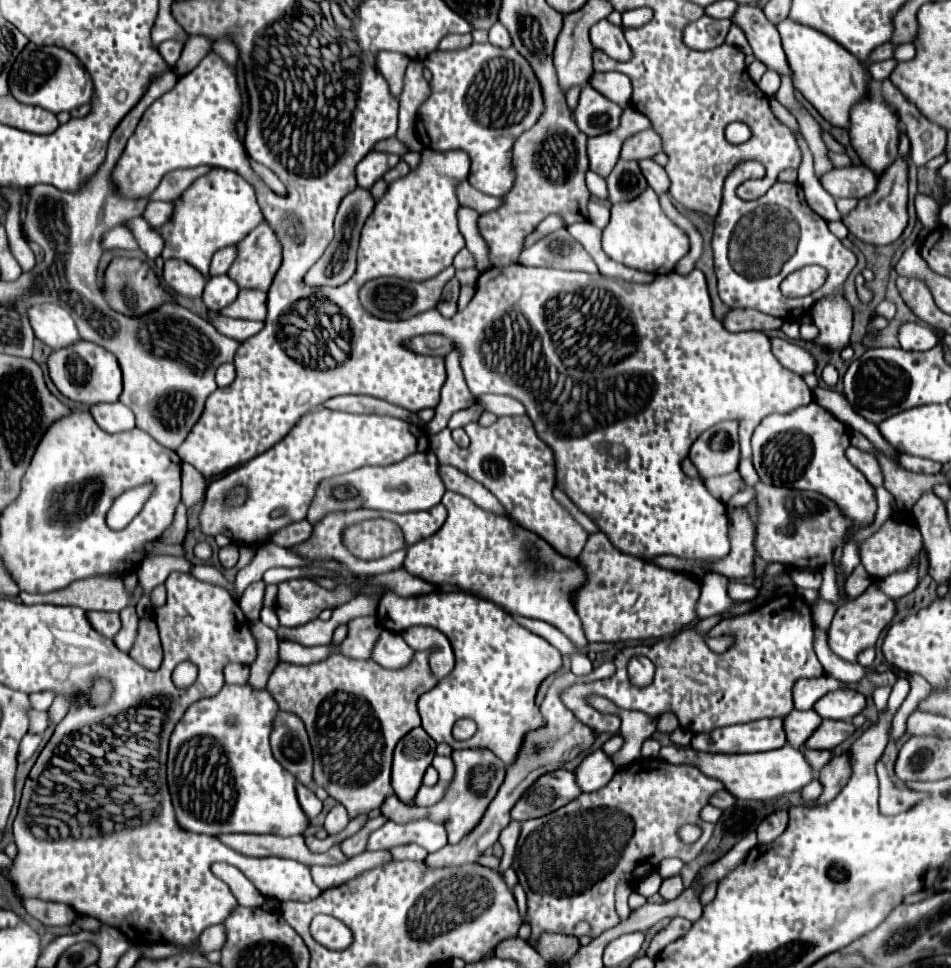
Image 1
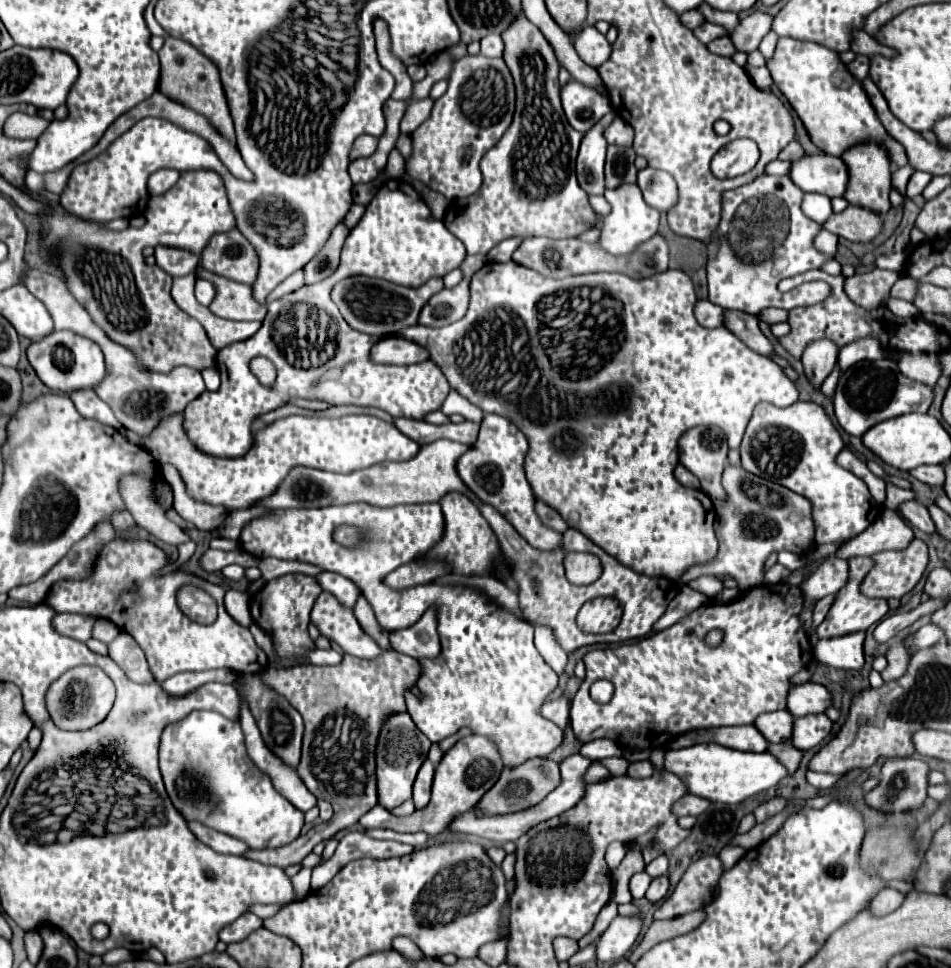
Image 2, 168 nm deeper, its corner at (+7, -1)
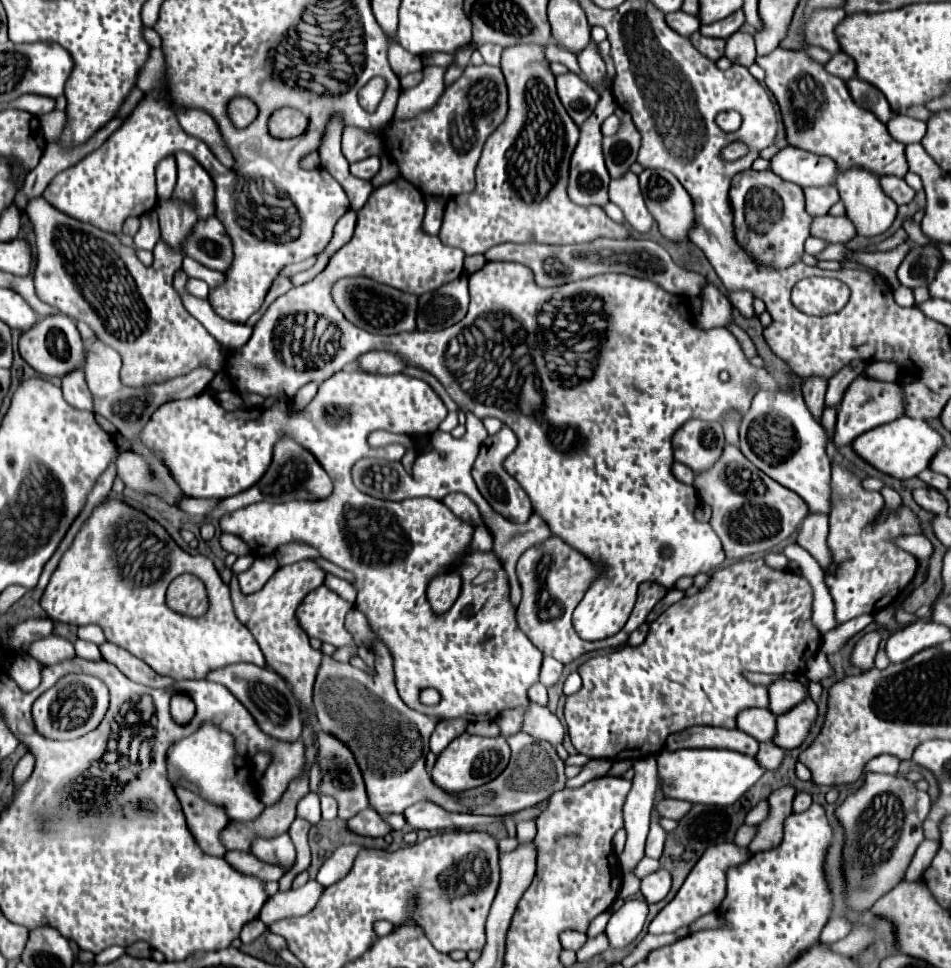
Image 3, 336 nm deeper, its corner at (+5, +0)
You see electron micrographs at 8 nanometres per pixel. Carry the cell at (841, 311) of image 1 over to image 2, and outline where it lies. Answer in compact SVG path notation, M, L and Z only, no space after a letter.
M813 340L801 356L801 362L805 366L807 378L819 388L823 380L829 376L829 372L835 368L839 356L839 346L827 340Z

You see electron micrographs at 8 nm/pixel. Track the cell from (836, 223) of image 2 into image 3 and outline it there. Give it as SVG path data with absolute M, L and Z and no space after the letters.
M815 217L811 223L811 235L827 243L847 243L855 237L855 227L847 217Z

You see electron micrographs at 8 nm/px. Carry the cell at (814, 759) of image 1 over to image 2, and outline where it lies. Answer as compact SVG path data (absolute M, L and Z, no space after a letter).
M783 742L783 744L771 744L769 746L769 752L771 754L777 754L777 758L781 758L781 762L785 762L787 770L793 774L799 764L801 764L801 758L803 758L803 752L793 748L789 742Z

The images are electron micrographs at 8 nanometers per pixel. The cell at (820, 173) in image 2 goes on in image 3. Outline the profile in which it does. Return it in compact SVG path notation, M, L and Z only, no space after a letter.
M785 147L771 157L771 171L799 187L831 185L837 165L829 157L817 157L797 147Z

